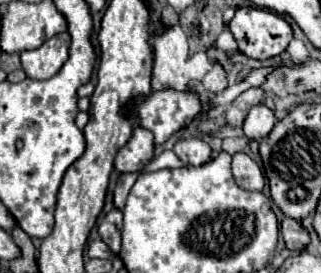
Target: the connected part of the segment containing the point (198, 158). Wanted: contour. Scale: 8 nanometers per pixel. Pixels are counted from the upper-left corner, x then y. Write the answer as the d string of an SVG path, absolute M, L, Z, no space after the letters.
M181 136L175 146L173 146L173 152L187 164L193 164L193 166L201 166L209 160L211 156L211 148L207 142L203 142L201 138L185 138Z

